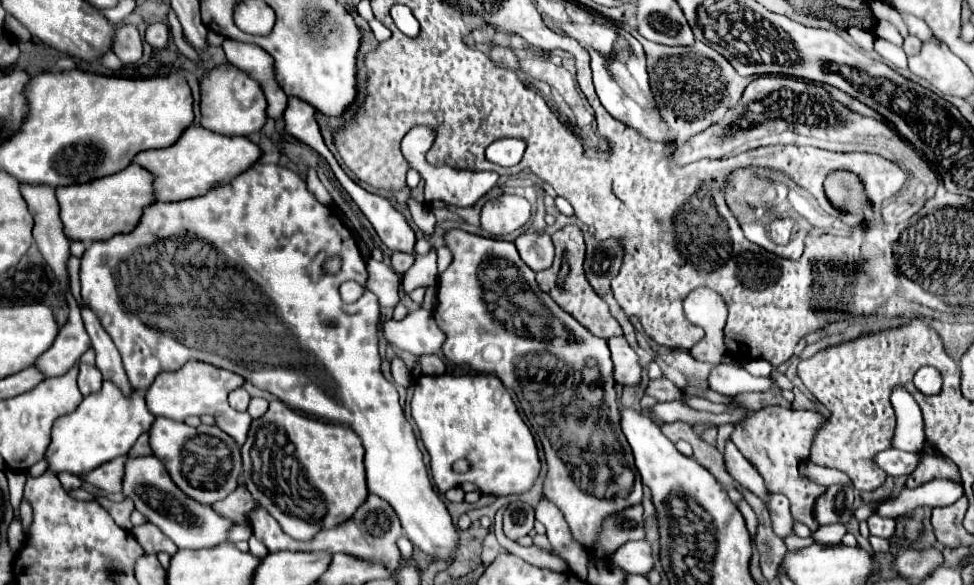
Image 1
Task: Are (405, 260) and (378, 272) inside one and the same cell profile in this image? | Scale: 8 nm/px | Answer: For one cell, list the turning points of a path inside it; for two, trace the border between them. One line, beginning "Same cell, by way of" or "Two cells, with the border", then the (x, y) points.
Two cells, with the border (389, 263), (390, 267), (398, 275), (401, 276)

